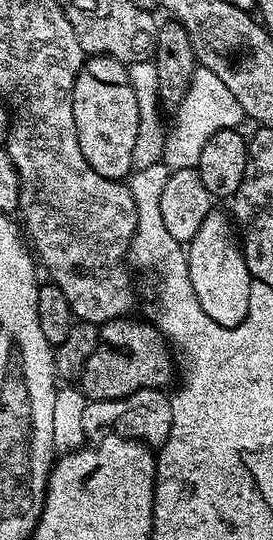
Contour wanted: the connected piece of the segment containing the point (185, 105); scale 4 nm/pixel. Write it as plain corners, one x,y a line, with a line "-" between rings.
200,64
193,70
188,91
173,114
173,124
166,131
162,158
170,171
196,169
207,140
215,132
240,127
240,122
245,118
238,100
228,91
227,84
215,72

